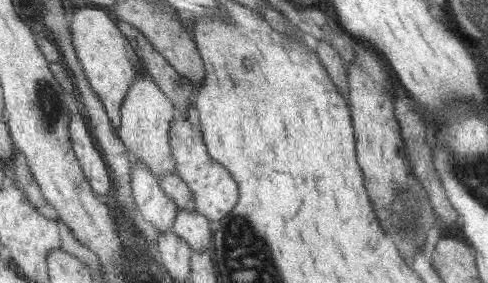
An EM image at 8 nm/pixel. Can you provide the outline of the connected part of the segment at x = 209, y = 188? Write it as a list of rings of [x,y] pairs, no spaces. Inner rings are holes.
[[[178,117],[172,125],[172,147],[174,147],[174,157],[178,159],[178,175],[194,191],[194,199],[196,199],[196,207],[198,207],[196,211],[202,213],[210,223],[216,225],[238,203],[238,183],[234,181],[234,177],[230,175],[230,171],[226,167],[222,167],[218,161],[214,161],[208,155],[208,149],[202,139],[202,131],[198,131],[184,117]]]

